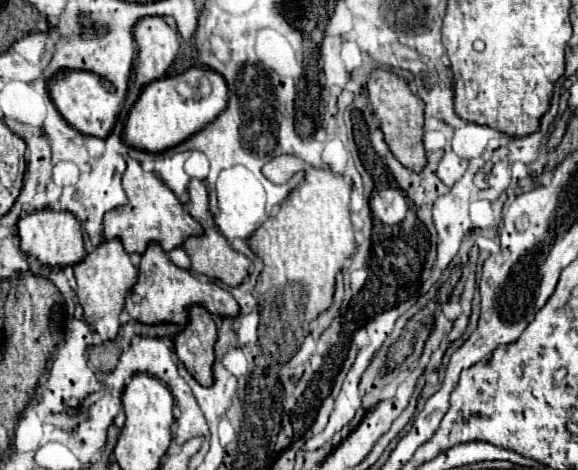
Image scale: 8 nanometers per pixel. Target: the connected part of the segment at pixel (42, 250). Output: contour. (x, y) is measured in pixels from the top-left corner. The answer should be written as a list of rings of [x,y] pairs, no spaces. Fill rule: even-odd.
[[[44,208],[26,214],[18,222],[18,236],[22,240],[20,248],[26,254],[36,256],[38,262],[46,266],[68,266],[68,264],[76,264],[78,260],[82,260],[82,256],[86,256],[80,222],[72,212],[56,212],[52,208]]]

